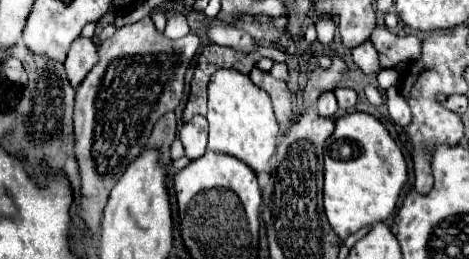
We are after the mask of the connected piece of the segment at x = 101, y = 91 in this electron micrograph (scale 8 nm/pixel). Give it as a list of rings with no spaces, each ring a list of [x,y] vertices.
[[[144,17],[134,25],[118,29],[110,39],[106,39],[98,47],[100,63],[88,73],[88,77],[76,89],[76,107],[74,107],[74,151],[80,171],[80,203],[76,213],[86,223],[90,237],[98,235],[102,211],[112,187],[116,185],[120,175],[128,169],[128,163],[132,163],[132,159],[136,159],[142,153],[144,143],[150,137],[156,121],[164,113],[174,111],[176,105],[180,103],[184,93],[184,73],[200,45],[202,41],[198,35],[188,35],[182,37],[180,41],[166,39],[162,33],[156,31],[152,19]]]

